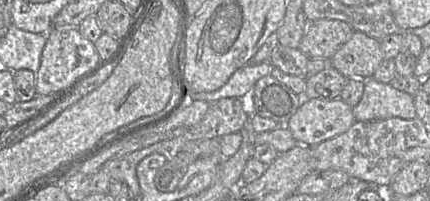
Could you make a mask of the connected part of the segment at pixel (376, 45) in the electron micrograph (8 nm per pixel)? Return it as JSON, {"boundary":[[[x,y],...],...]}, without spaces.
{"boundary":[[[355,31],[330,59],[330,65],[344,77],[368,80],[384,61],[379,40]]]}

